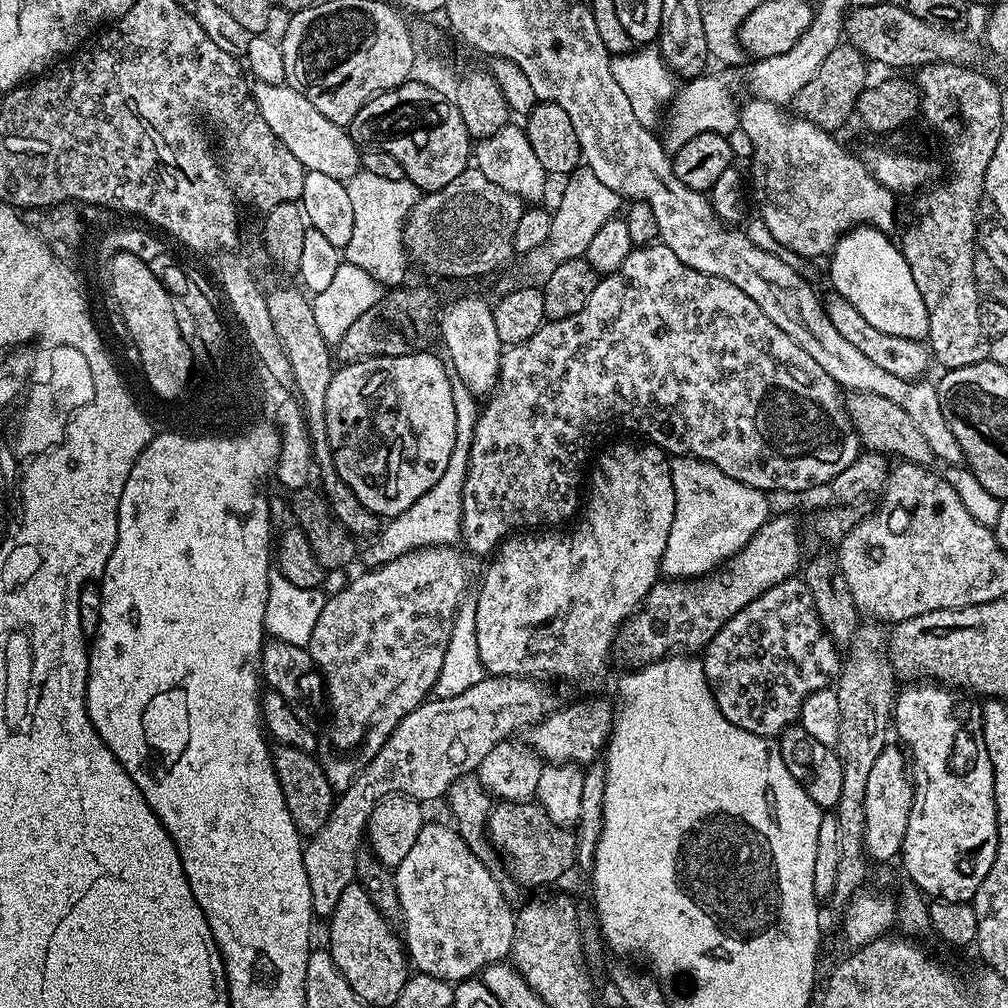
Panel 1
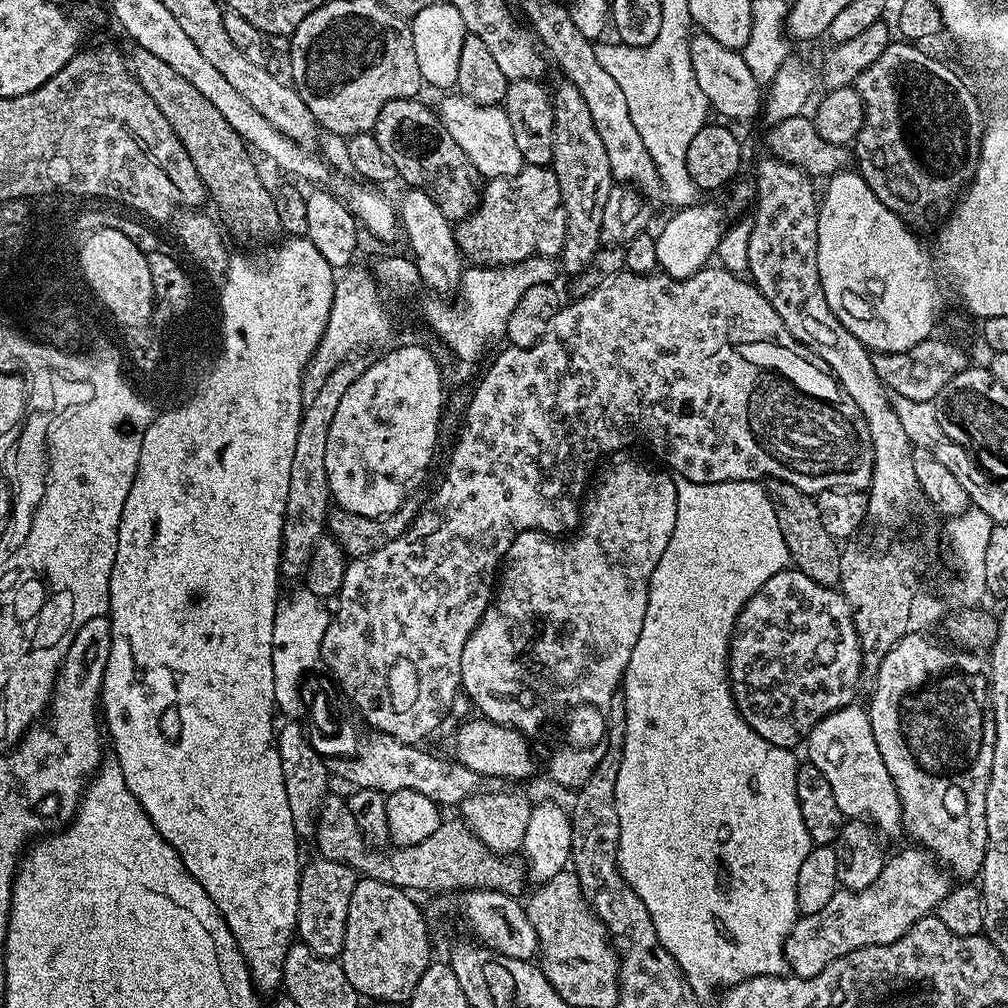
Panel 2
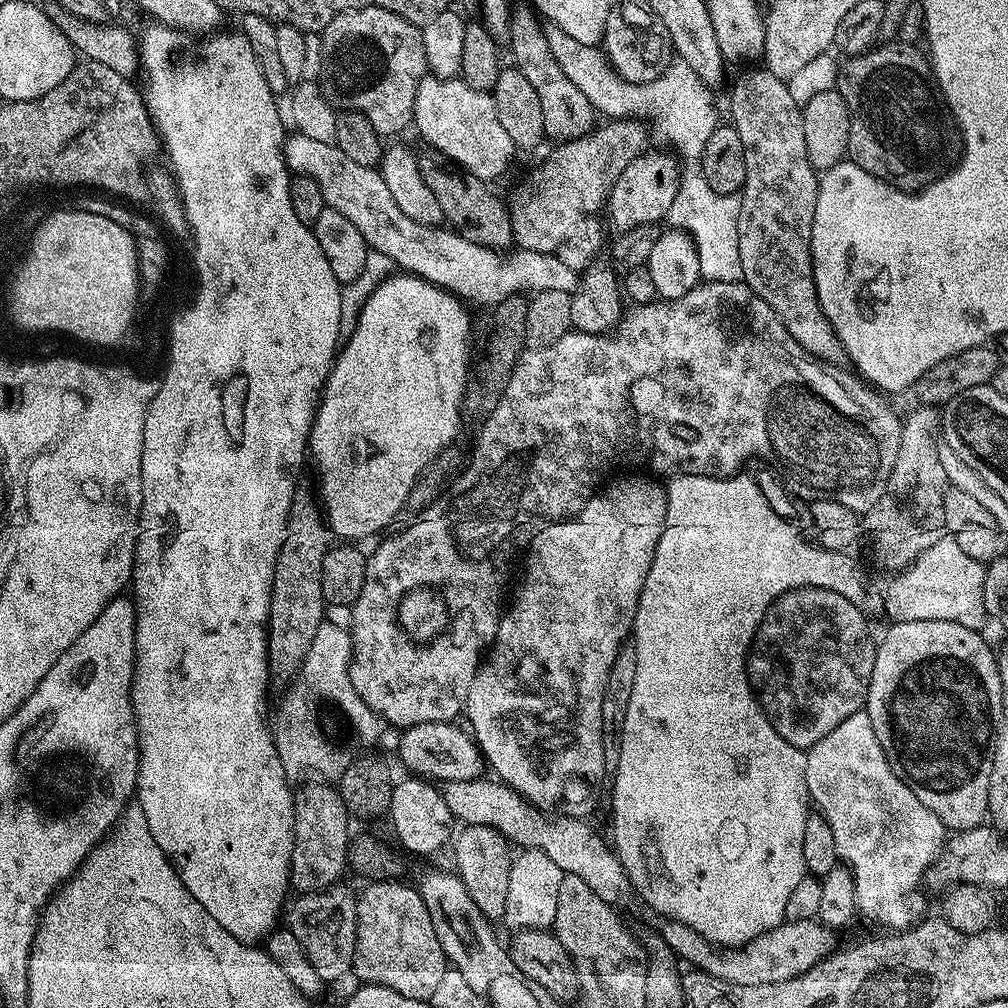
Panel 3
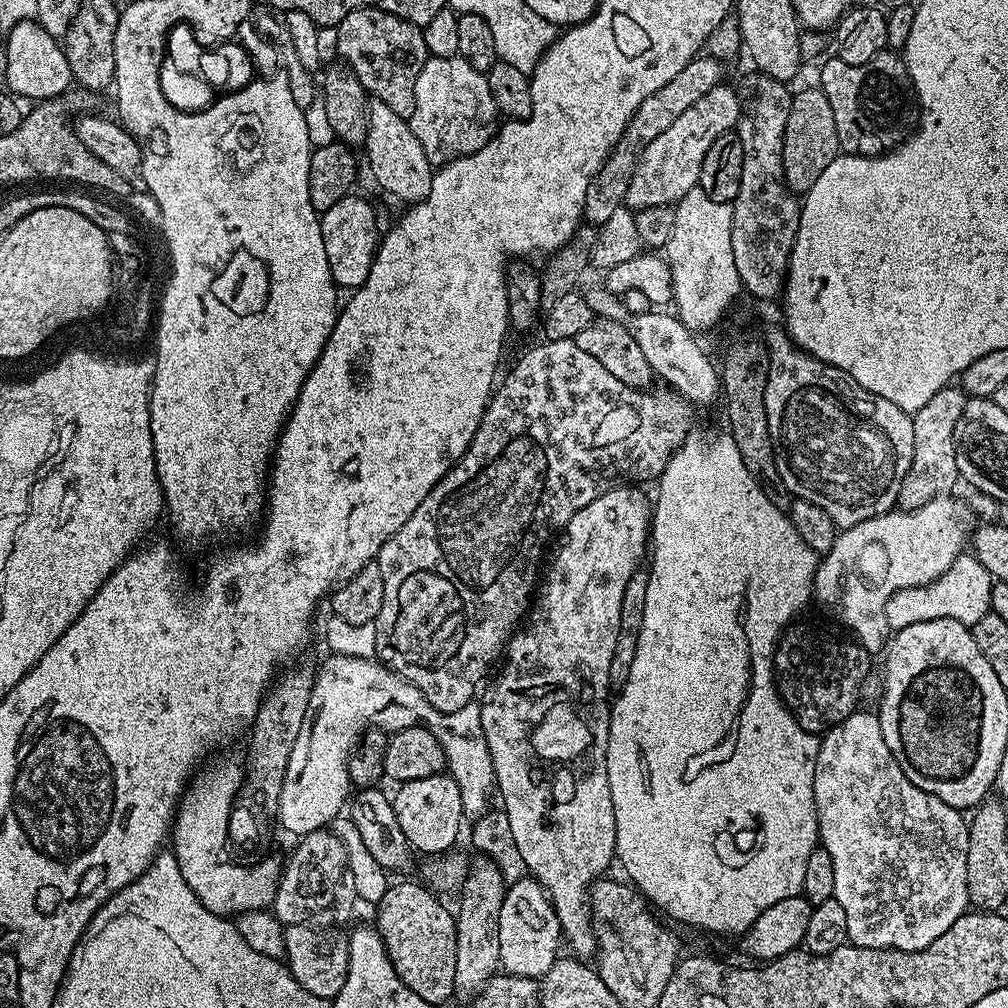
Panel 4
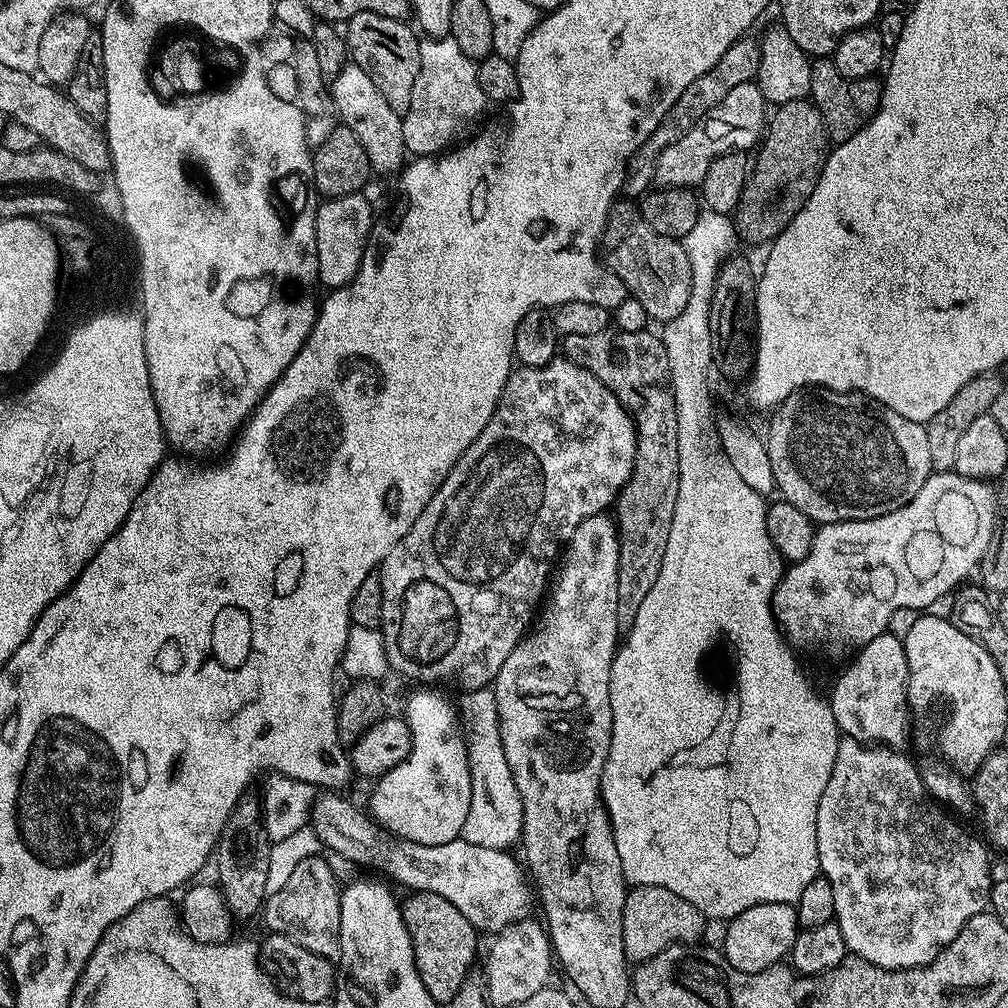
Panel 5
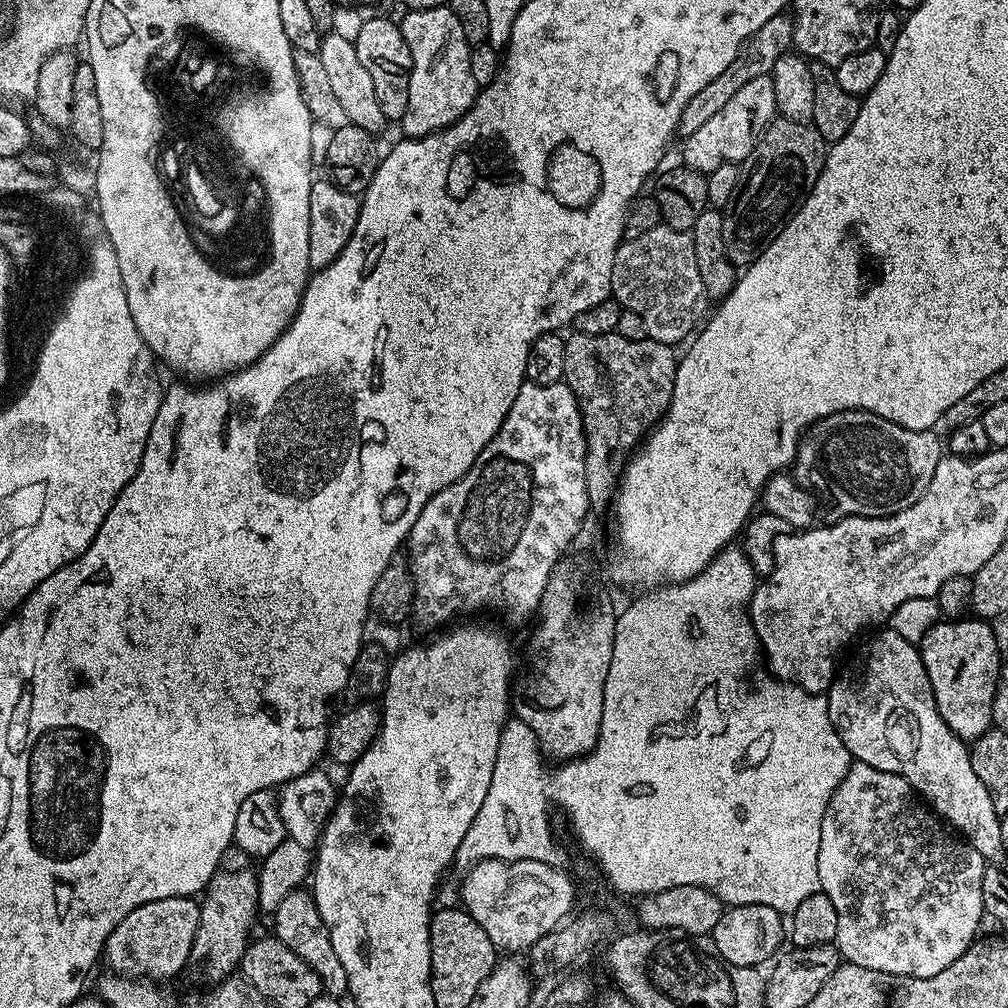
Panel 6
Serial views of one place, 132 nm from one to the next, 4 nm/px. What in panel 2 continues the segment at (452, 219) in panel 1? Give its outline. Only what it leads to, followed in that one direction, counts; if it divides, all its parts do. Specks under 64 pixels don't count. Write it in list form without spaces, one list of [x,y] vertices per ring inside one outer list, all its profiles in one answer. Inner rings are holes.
[[[527,165],[514,177],[492,178],[483,185],[480,203],[455,225],[456,244],[476,266],[520,263],[537,251],[544,219],[560,207],[558,178],[551,167]]]

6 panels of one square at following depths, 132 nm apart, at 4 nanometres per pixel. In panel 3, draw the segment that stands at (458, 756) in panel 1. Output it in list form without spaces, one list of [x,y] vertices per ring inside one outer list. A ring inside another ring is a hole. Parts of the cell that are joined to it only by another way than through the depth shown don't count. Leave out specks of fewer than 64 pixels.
[[[332,882],[311,892],[302,892],[286,908],[286,927],[298,938],[310,958],[310,966],[326,982],[340,980],[352,972],[356,949],[356,896],[344,882]]]

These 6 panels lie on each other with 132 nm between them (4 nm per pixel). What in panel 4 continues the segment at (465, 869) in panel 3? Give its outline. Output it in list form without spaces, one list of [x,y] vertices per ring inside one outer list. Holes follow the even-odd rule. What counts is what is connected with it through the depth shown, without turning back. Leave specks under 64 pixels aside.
[[[477,855],[469,863],[462,884],[456,918],[457,965],[454,972],[453,997],[470,1002],[500,968],[499,915],[507,892],[501,870],[489,857]]]

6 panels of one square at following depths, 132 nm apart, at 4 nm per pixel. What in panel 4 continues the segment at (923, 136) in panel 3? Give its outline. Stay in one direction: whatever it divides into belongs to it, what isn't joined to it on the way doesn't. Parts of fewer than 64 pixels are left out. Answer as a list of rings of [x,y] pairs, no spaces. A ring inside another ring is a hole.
[[[892,50],[879,52],[874,58],[870,58],[870,62],[861,64],[842,62],[839,58],[831,59],[820,68],[818,87],[826,94],[830,110],[834,110],[841,153],[874,156],[891,149],[894,142],[901,139],[900,128],[896,125],[896,119],[900,116],[900,96],[909,95],[910,92],[908,71],[903,59]]]

